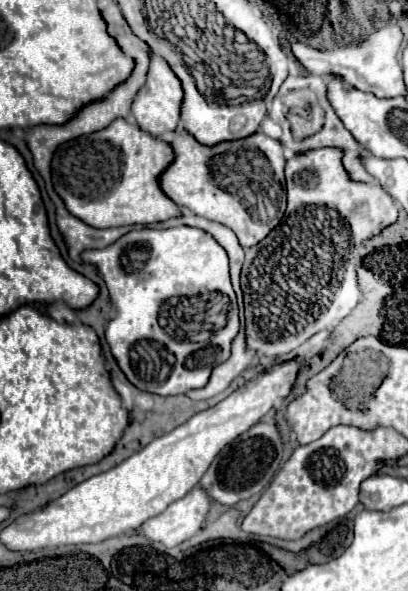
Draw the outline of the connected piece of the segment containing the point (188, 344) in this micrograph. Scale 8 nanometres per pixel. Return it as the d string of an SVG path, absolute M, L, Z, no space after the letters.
M195 227L135 229L105 249L83 251L85 261L97 265L105 279L117 315L107 323L107 343L127 375L141 391L179 395L209 383L213 367L231 357L231 343L239 333L239 305L229 279L225 249L205 231Z

